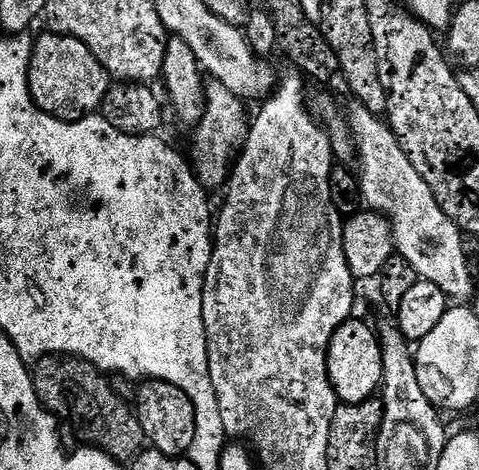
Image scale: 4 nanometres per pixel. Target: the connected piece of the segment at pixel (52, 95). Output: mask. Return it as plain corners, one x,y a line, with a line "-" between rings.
46,34
34,40
31,61
27,64
27,88
45,114
62,123
78,123
100,110
113,80
82,41
71,35

